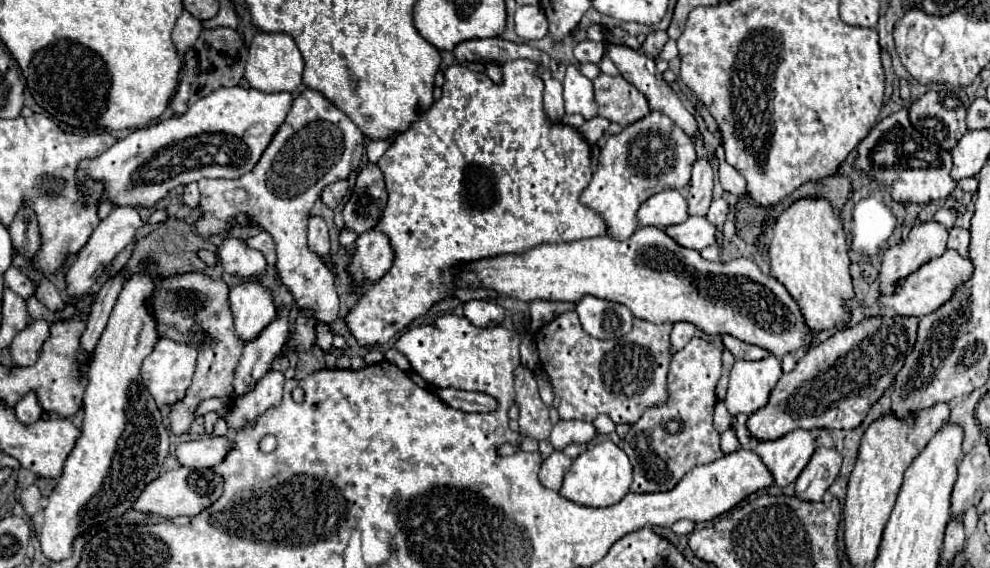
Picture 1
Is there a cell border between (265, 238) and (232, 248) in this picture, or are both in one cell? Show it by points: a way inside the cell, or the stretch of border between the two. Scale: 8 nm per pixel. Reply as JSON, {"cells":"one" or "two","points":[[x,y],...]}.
{"cells":"two","points":[[244,241],[249,247],[252,247],[253,249],[258,249],[259,251],[261,251],[261,253],[263,253],[265,259],[267,260],[268,266]]}

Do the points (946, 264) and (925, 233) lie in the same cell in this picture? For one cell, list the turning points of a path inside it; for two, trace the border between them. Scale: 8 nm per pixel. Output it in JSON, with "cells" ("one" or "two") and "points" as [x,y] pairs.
{"cells":"two","points":[[880,295],[892,295],[897,285],[903,279],[909,277],[911,273],[917,271],[918,268],[921,268],[931,259],[941,257],[948,248]]}

